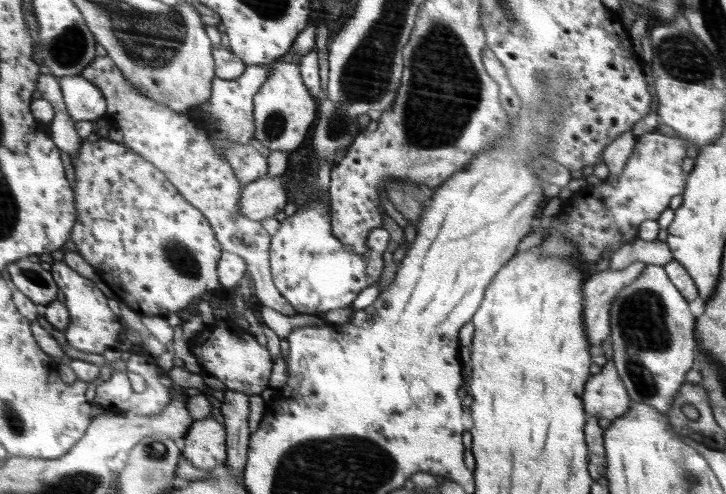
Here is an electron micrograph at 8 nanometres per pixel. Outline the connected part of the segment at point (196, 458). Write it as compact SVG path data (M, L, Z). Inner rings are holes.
M212 416L193 421L185 435L182 453L200 470L212 471L223 466L227 459L225 426Z

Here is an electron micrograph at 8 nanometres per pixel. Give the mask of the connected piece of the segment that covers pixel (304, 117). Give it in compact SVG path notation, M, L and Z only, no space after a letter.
M293 50L287 51L280 56L273 66L266 83L257 92L253 116L256 118L256 137L258 142L272 152L298 148L304 138L308 138L308 130L316 118L316 102L309 93L307 86L304 86L300 74L300 59L302 56L295 54Z

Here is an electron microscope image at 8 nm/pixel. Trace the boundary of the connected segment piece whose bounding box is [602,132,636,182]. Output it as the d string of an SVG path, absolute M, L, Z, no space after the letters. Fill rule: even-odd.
M623 132L602 151L603 163L609 169L610 182L616 182L624 170L626 161L631 157L636 142L636 134Z

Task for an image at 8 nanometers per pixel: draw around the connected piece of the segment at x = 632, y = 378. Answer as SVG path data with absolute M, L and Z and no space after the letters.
M649 264L644 274L622 289L610 308L613 363L634 402L652 405L662 416L684 384L684 374L696 358L694 316L685 295L669 279L663 267Z

